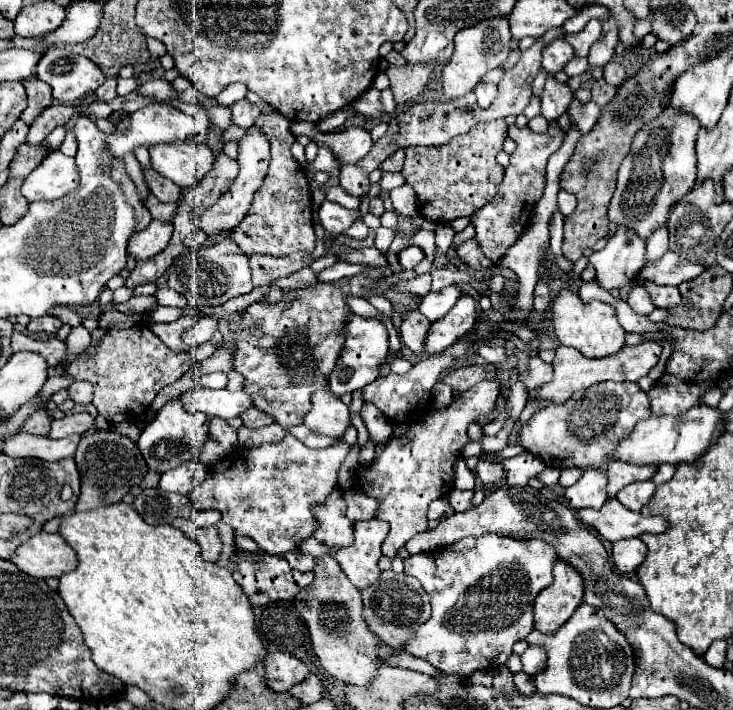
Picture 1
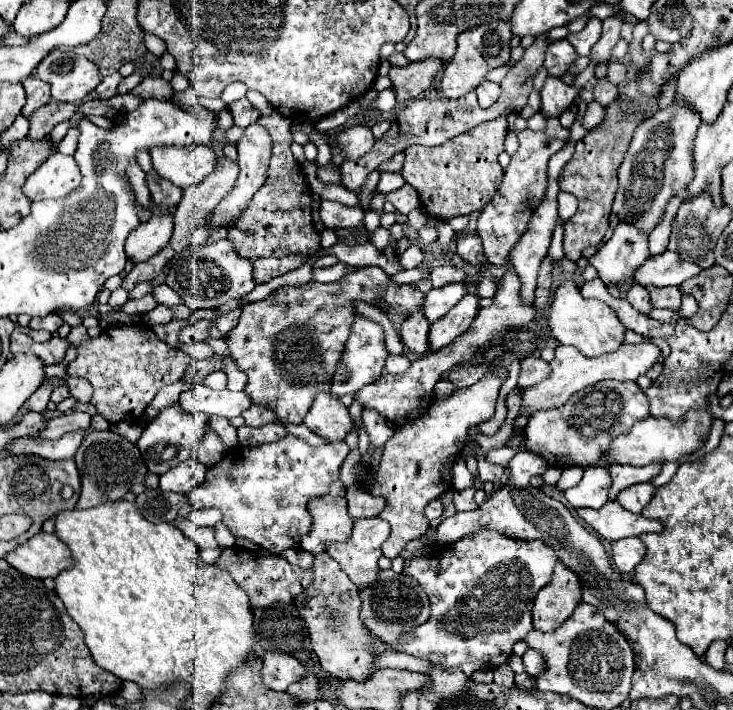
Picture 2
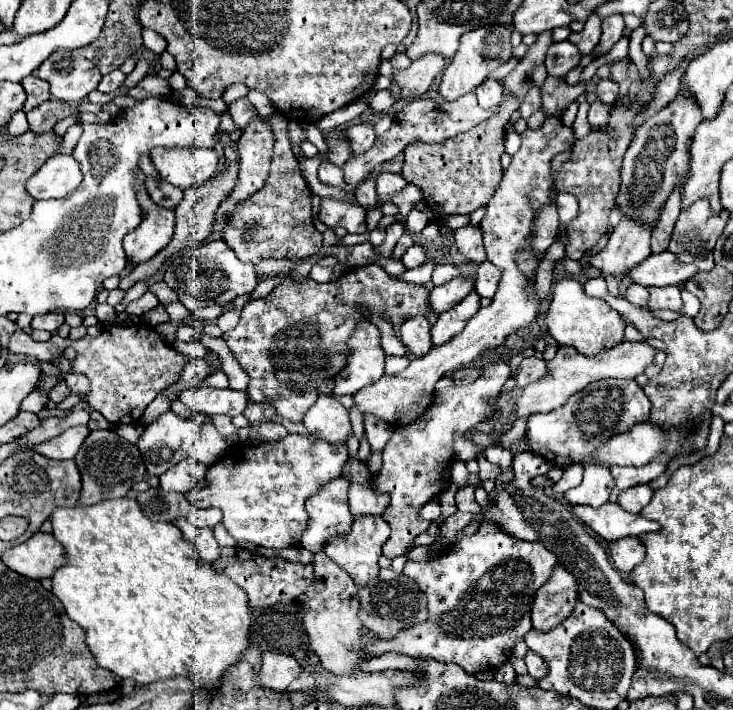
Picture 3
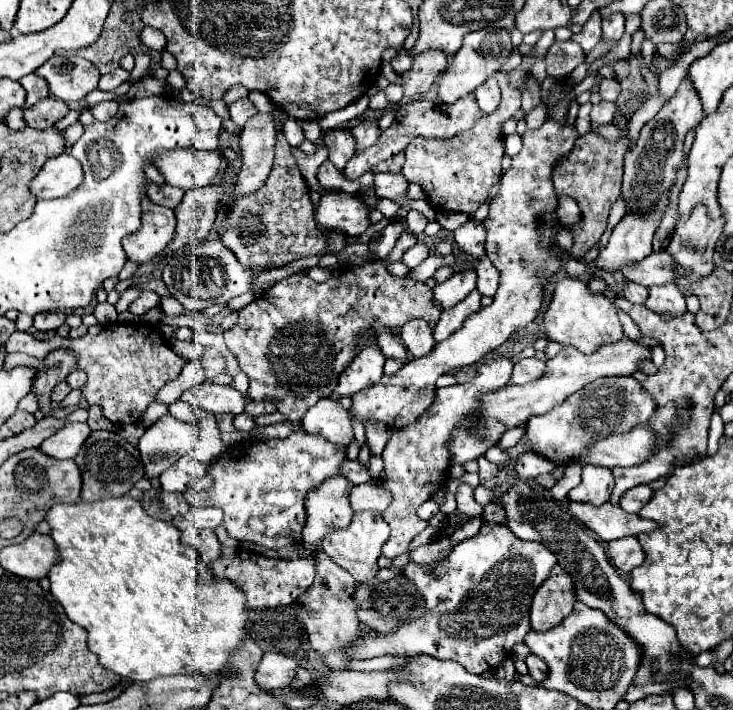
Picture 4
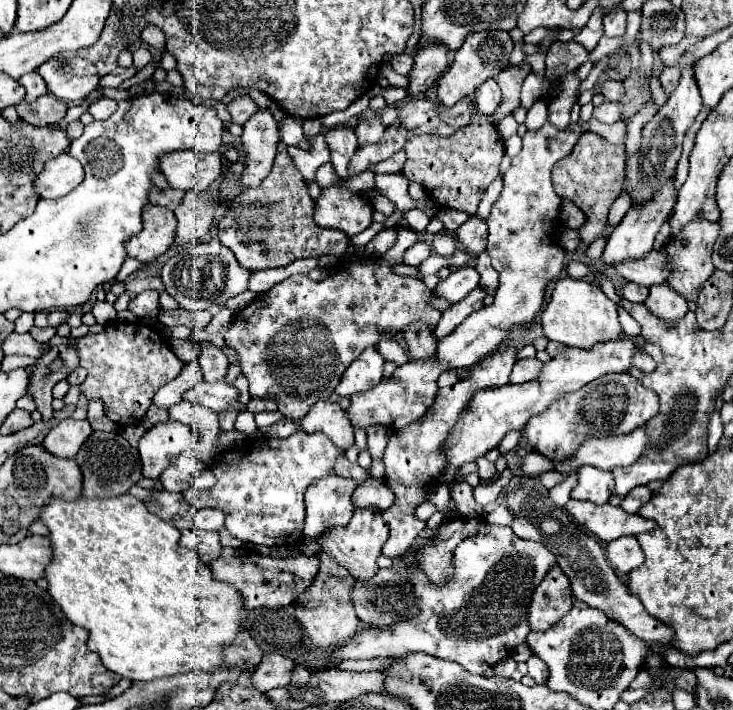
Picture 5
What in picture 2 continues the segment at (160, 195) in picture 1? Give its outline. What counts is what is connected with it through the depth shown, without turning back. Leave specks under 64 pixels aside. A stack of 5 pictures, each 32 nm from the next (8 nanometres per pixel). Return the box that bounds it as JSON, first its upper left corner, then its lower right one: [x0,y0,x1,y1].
[146,174,182,210]

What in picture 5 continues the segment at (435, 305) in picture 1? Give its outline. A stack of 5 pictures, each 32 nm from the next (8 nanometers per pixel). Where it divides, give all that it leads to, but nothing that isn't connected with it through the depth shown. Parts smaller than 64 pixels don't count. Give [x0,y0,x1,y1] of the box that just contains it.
[436,266,480,304]

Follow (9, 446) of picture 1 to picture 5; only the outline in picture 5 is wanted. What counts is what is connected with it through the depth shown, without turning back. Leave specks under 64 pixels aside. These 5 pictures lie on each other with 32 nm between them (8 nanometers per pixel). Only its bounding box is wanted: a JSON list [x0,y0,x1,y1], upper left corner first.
[44,418,92,458]

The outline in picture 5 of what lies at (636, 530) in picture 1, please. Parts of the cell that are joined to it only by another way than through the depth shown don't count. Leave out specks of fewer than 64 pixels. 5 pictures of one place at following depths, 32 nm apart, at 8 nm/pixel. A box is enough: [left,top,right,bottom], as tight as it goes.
[566,500,656,542]

